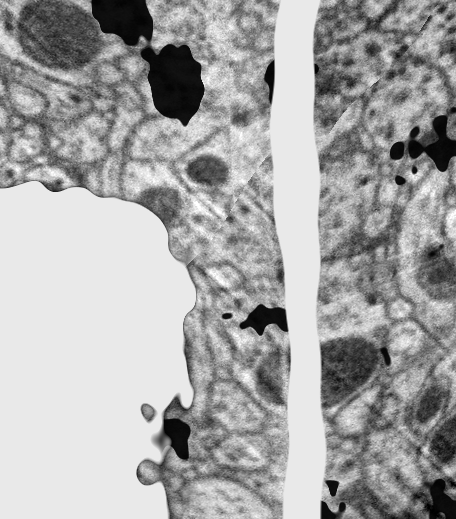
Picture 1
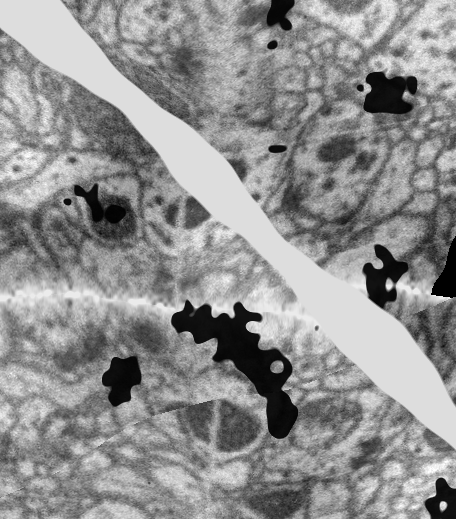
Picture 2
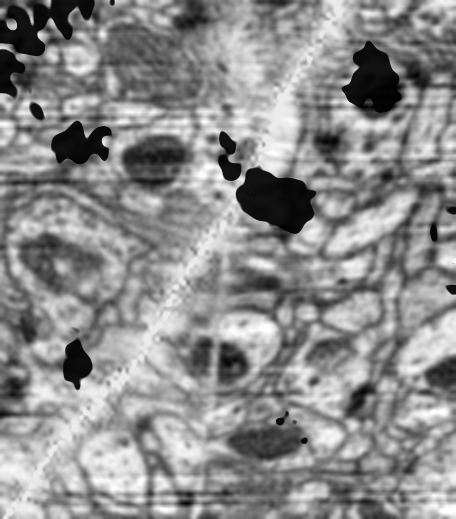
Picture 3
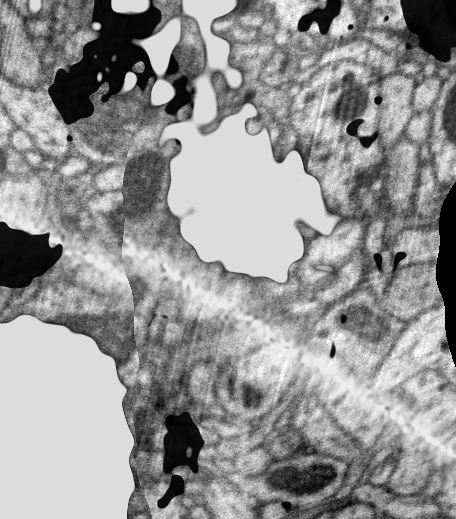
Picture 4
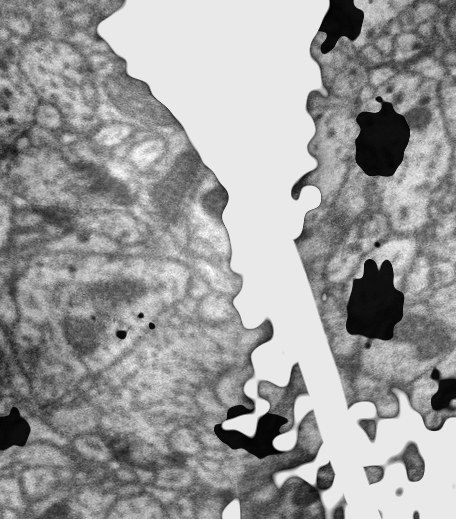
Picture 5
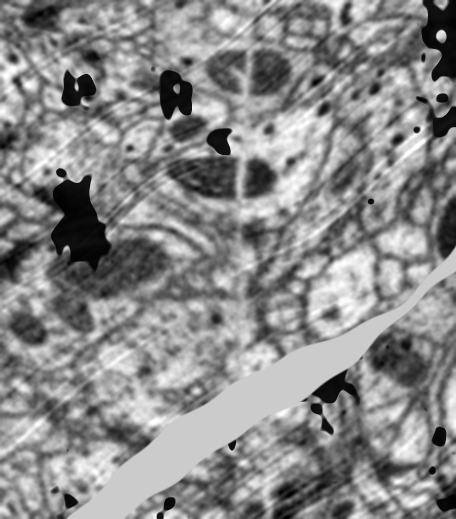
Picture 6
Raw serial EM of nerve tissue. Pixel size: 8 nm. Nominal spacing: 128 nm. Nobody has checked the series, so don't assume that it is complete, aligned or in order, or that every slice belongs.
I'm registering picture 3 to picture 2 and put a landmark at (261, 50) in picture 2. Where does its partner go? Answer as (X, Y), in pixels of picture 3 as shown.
(273, 31)

